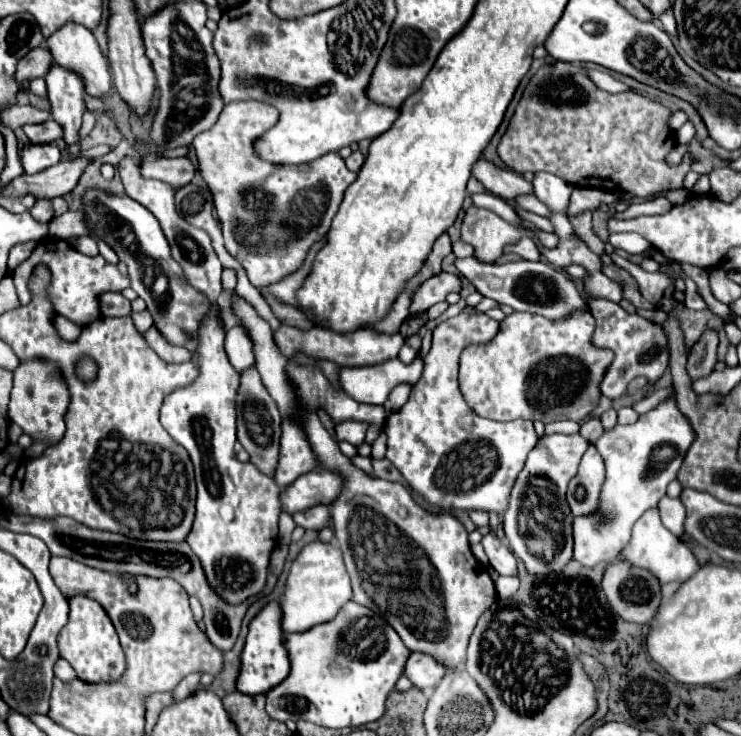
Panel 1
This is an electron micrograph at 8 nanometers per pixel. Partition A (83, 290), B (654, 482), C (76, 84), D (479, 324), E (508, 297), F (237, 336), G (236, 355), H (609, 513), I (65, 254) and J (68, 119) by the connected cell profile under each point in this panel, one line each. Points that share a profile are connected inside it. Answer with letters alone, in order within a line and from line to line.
A I
B H
C J
D
E
F G

